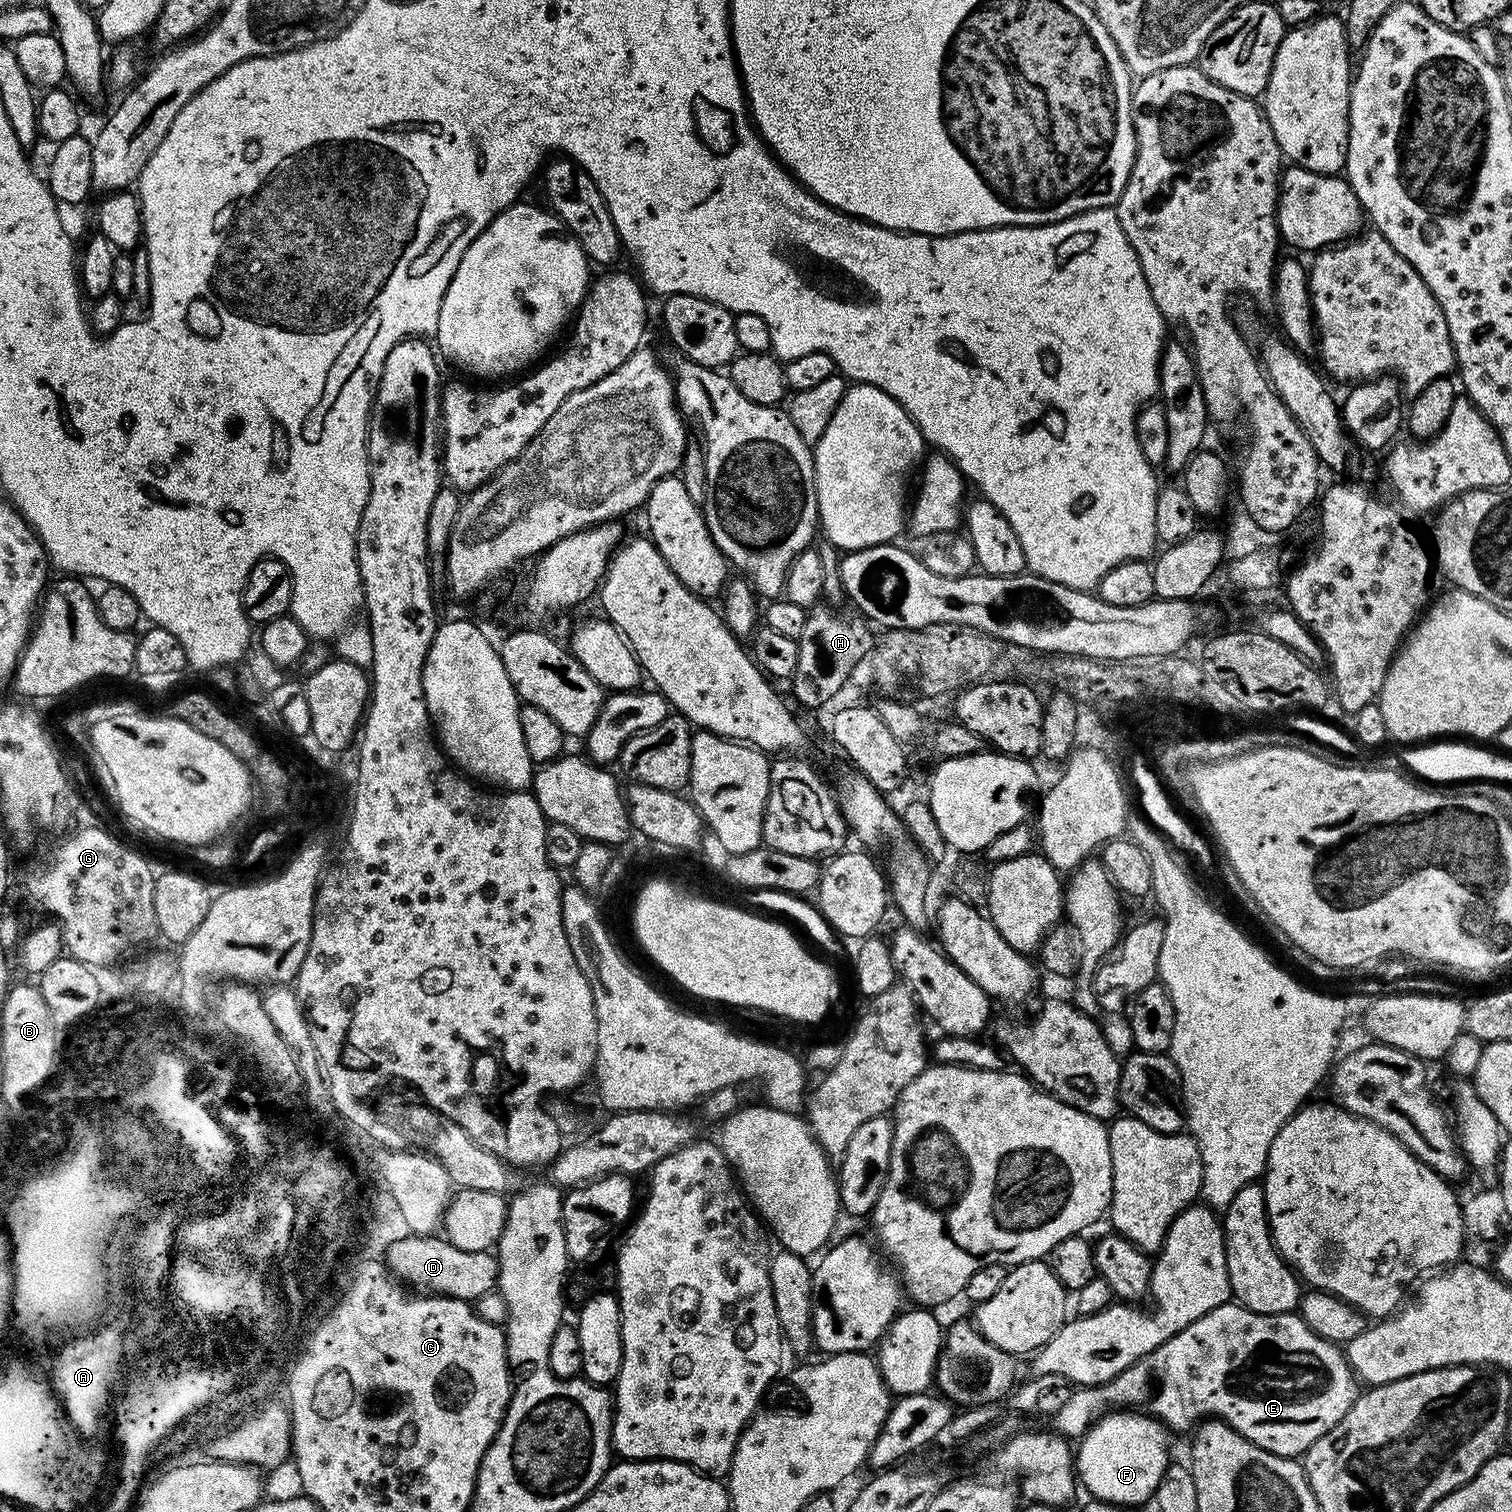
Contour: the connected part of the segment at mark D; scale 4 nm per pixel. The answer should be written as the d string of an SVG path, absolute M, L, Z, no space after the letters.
M405 1234L400 1241L390 1245L382 1255L387 1271L401 1285L417 1293L452 1296L455 1300L475 1302L497 1287L496 1257L491 1251L458 1250L458 1246L449 1244L447 1239L437 1236Z

